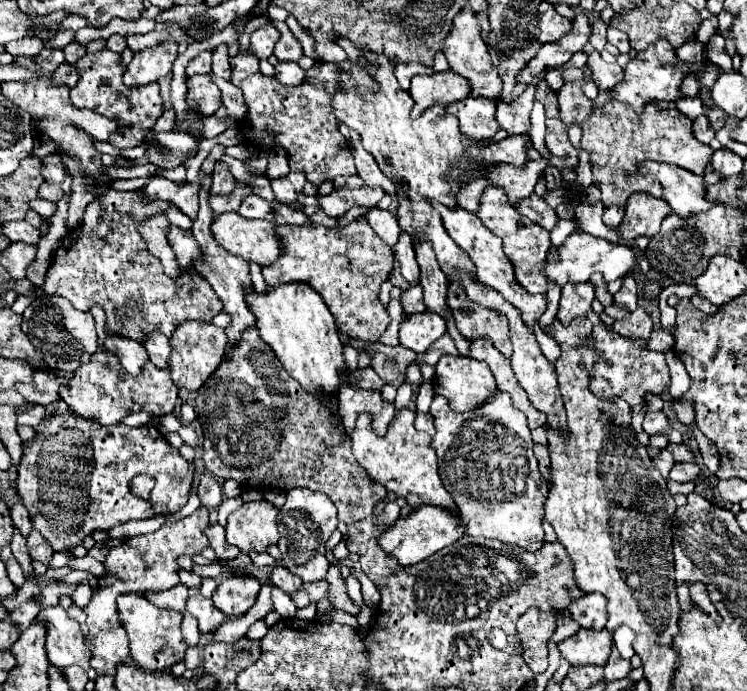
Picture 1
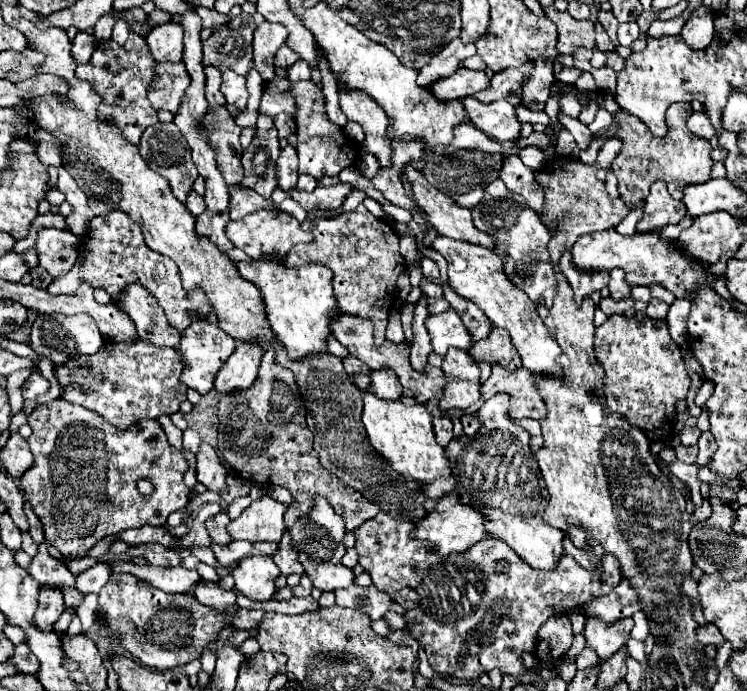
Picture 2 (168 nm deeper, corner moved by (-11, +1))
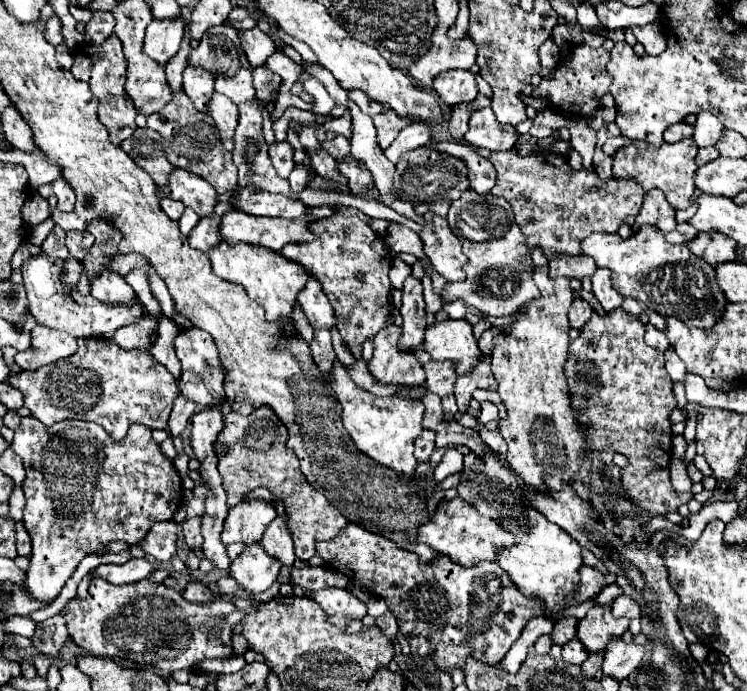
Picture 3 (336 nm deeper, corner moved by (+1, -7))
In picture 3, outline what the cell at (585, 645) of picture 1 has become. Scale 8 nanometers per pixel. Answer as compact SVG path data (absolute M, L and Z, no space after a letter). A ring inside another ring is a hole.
M594 606L580 622L578 622L578 638L586 646L588 652L600 652L608 638L622 636L630 626L628 618L614 618L612 606Z

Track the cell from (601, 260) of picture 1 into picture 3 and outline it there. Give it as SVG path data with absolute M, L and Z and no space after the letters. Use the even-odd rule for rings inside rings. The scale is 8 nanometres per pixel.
M640 226L630 238L596 232L584 242L584 254L596 260L598 268L612 270L612 284L624 298L634 298L662 316L674 316L686 326L714 328L726 310L726 296L716 282L716 270L696 258L686 244L668 244L656 226Z

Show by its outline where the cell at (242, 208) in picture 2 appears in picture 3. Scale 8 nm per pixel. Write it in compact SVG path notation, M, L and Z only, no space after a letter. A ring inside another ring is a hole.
M174 168L170 172L168 184L158 186L158 196L180 200L198 216L214 214L214 204L218 202L218 192L206 180L182 168Z

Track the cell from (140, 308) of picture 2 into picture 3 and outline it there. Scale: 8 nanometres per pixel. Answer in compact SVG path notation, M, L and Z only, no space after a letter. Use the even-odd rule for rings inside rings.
M102 270L90 282L90 294L102 302L136 302L134 290L126 284L120 274L112 274L112 270Z

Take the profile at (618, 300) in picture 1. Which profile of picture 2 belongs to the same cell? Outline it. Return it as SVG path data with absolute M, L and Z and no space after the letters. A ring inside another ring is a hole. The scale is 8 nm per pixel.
M602 298L600 306L598 306L606 316L612 316L612 314L624 314L626 310L634 308L634 300L628 298L628 300L612 300L612 298Z

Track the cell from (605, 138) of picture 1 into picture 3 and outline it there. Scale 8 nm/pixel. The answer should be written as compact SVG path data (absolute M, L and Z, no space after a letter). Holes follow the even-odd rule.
M684 138L680 142L668 144L664 142L662 146L650 146L650 144L640 144L634 142L622 150L618 150L614 154L614 176L622 178L622 176L632 176L638 180L638 184L648 192L652 188L660 188L666 196L666 200L674 206L674 208L688 208L690 206L690 198L696 190L694 186L694 174L698 170L694 158L696 158L698 148L694 146L692 138Z

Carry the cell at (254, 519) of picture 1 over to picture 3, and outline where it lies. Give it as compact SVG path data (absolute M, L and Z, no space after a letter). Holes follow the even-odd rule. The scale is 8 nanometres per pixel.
M250 500L246 504L236 504L228 510L228 518L224 522L222 542L224 546L232 542L260 542L268 522L276 518L276 510L266 500Z

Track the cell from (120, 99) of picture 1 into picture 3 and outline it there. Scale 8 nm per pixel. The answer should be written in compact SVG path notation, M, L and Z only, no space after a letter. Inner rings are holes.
M112 32L106 38L106 42L100 44L100 46L80 44L76 48L76 56L74 56L74 64L72 64L70 72L72 72L72 76L76 80L88 82L92 94L100 100L98 118L108 128L110 140L114 144L120 144L122 140L126 140L136 130L136 122L134 122L136 108L132 106L132 100L128 98L128 94L124 90L124 82L126 82L126 56L122 52L122 42L118 40L118 36Z

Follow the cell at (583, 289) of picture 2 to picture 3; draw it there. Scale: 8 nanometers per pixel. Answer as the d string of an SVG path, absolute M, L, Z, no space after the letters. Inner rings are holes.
M558 254L550 260L550 274L552 278L556 276L566 276L566 278L584 278L592 276L596 272L596 262L588 256L568 256L568 254Z

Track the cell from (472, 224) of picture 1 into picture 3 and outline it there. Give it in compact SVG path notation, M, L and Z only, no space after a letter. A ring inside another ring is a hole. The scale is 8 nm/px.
M350 102L348 104L348 112L352 118L352 138L350 138L350 154L356 162L362 162L366 166L366 170L370 170L376 188L380 190L380 196L386 204L390 204L390 208L394 208L398 214L412 218L418 224L424 224L424 218L418 216L414 212L412 202L402 200L400 196L396 196L392 190L392 178L394 178L394 164L384 156L384 150L378 146L376 142L376 128L372 124L372 118L362 114L360 108Z

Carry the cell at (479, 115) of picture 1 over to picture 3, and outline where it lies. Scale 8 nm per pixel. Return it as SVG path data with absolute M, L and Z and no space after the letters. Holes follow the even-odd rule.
M480 108L472 114L464 140L470 146L482 146L488 150L512 150L518 142L518 132L514 126L500 124L492 114L492 108Z

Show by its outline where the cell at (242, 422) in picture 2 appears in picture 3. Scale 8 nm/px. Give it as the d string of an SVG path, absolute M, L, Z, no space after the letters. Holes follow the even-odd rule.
M258 408L250 416L240 416L238 412L228 412L224 416L224 432L222 436L228 436L224 442L216 442L216 456L218 456L218 472L224 482L224 490L228 494L228 506L236 506L248 492L252 492L256 486L268 488L274 496L280 496L284 500L286 516L288 516L288 528L294 540L296 556L300 560L310 560L314 552L314 542L318 540L330 540L334 538L348 520L332 506L322 494L318 494L312 486L308 486L308 480L304 478L298 458L292 450L286 448L288 432L284 424L272 414L268 408Z

